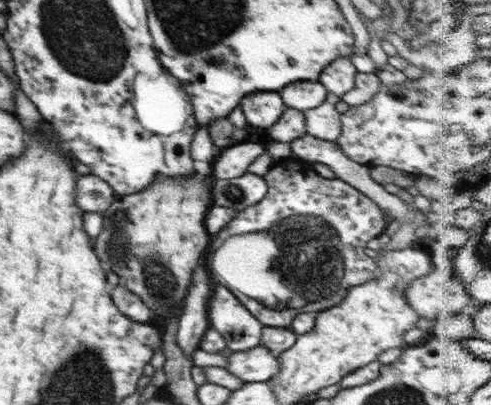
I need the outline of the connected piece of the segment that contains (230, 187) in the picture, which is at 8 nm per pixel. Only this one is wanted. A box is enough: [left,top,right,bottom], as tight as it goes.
[213,174,267,211]

